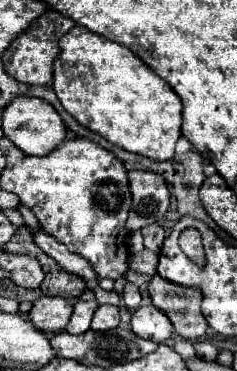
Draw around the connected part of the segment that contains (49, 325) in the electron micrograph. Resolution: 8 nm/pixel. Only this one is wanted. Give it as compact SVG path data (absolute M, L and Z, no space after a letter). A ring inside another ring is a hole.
M40 298L34 302L32 310L28 312L30 322L46 334L58 334L66 330L70 322L74 304L66 298Z

